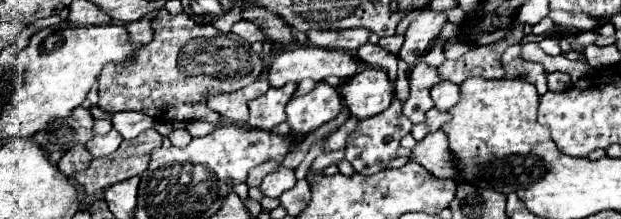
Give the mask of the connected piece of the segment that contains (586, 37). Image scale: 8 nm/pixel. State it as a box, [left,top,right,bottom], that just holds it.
[571,30,600,54]

